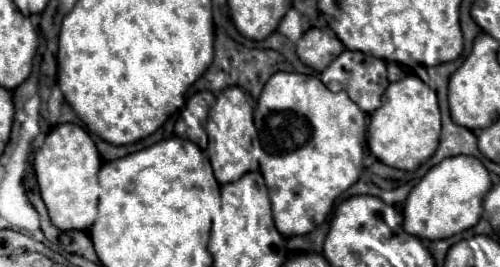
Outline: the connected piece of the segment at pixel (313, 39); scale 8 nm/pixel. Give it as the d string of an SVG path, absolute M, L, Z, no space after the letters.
M310 29L302 35L302 39L296 43L296 55L300 61L314 71L324 71L340 53L344 51L344 45L340 39L322 29Z

